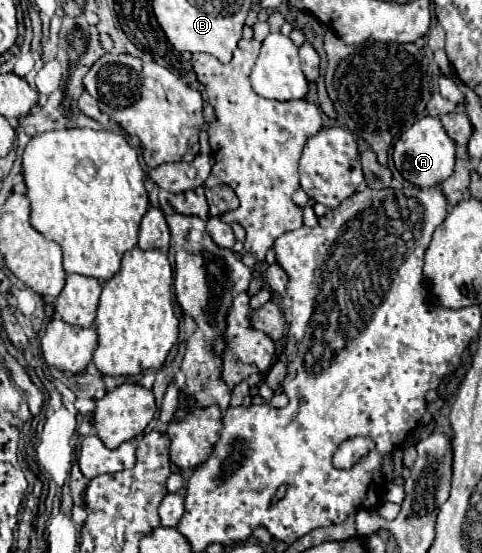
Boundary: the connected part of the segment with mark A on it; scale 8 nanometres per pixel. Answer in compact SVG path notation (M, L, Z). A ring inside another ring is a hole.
M424 116L422 120L414 122L410 130L406 130L398 142L394 144L394 166L402 174L404 180L412 182L414 186L432 188L438 182L444 182L452 172L456 164L456 144L448 138L444 132L444 126L440 118Z

